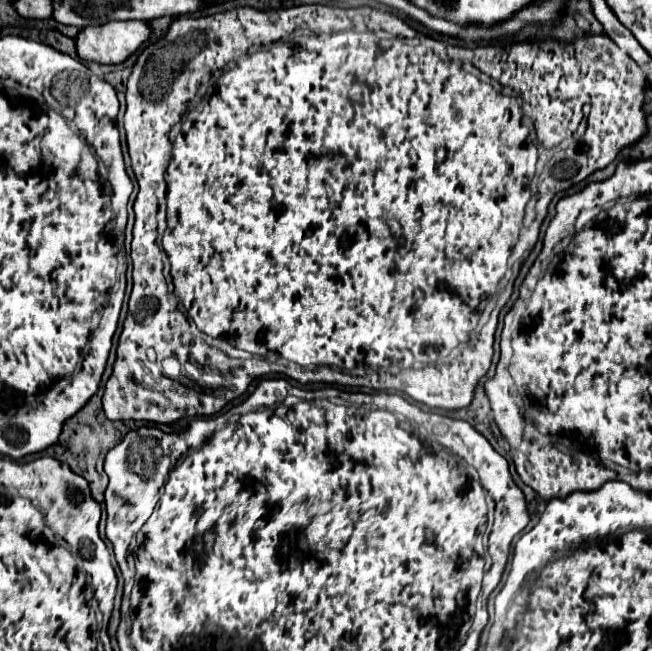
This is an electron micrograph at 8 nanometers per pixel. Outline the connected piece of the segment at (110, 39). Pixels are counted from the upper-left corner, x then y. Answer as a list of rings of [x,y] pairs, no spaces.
[[[118,20],[102,26],[86,26],[76,36],[78,56],[98,64],[120,64],[152,36],[146,20]]]

